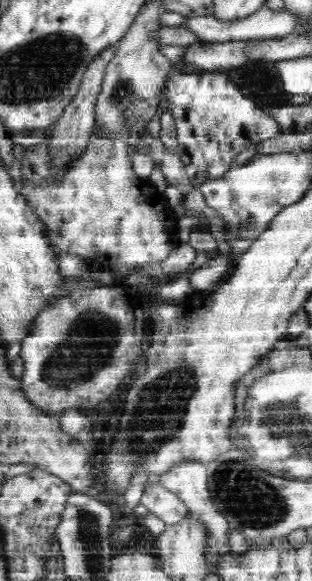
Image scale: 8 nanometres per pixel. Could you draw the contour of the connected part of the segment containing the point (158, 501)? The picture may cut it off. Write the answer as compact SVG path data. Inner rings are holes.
M160 483L145 485L140 503L162 519L166 526L180 523L184 517L188 517L189 513L188 506Z

